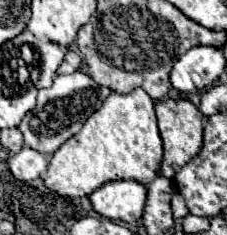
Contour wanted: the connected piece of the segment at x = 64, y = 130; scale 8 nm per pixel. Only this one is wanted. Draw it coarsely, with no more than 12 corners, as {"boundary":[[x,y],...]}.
{"boundary":[[83,72],[55,76],[19,130],[53,154],[111,94]]}

